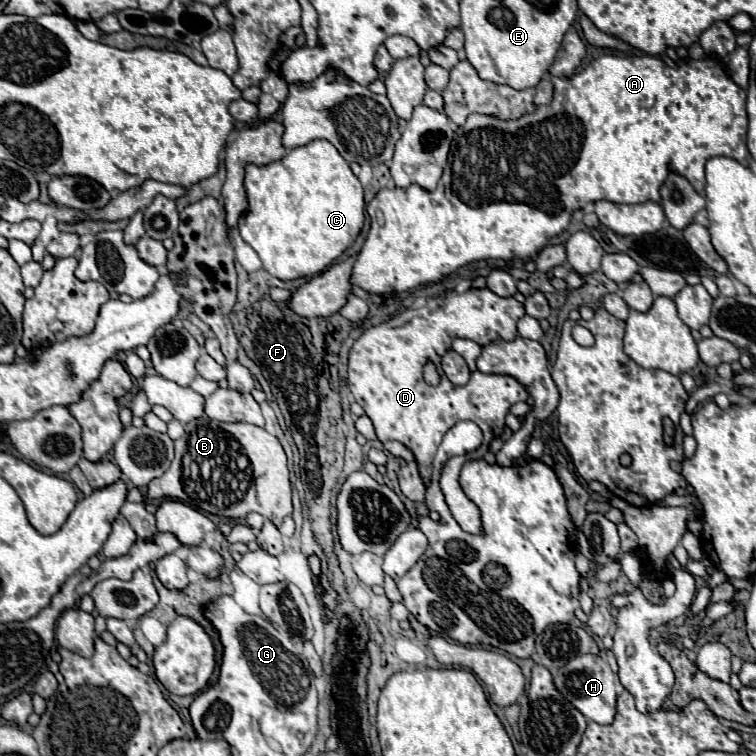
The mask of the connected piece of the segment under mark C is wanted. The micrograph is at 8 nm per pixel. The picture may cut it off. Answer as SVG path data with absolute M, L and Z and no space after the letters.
M311 141L285 153L283 159L245 169L245 187L249 209L239 221L241 237L257 251L263 269L277 279L291 281L301 277L313 277L323 273L345 249L353 245L365 223L366 203L364 189L349 163L329 141Z

